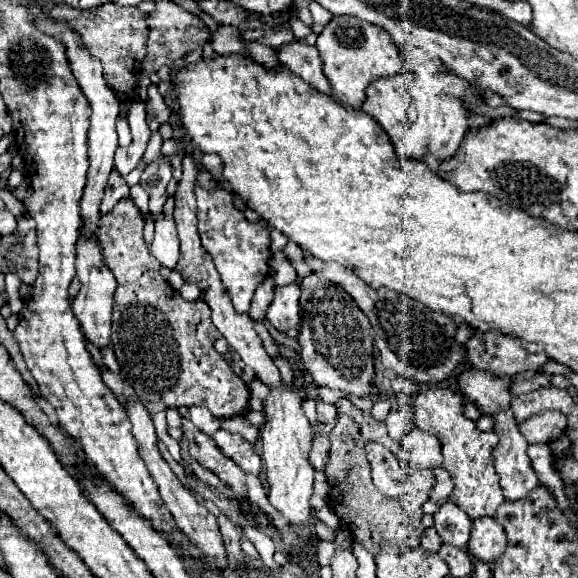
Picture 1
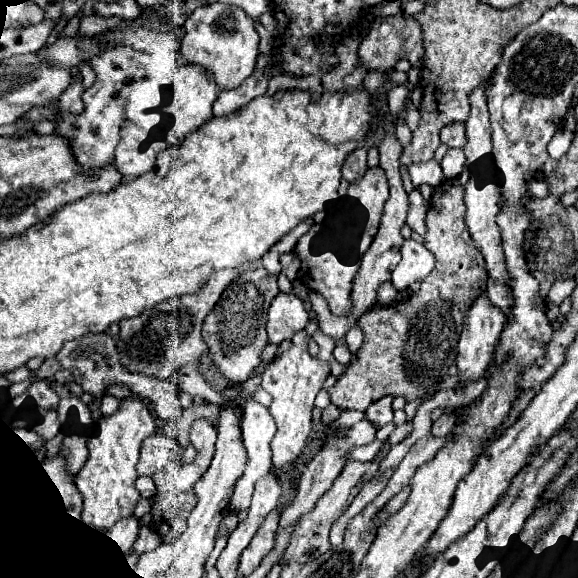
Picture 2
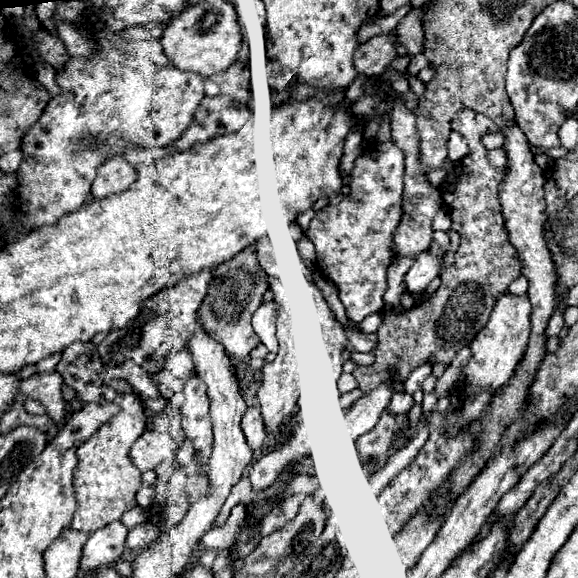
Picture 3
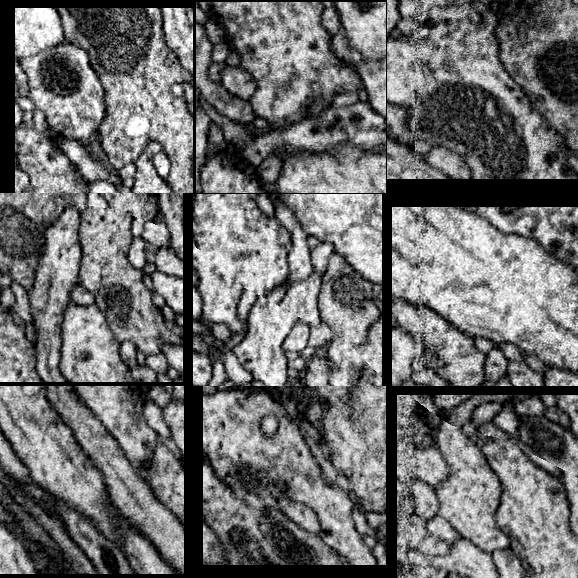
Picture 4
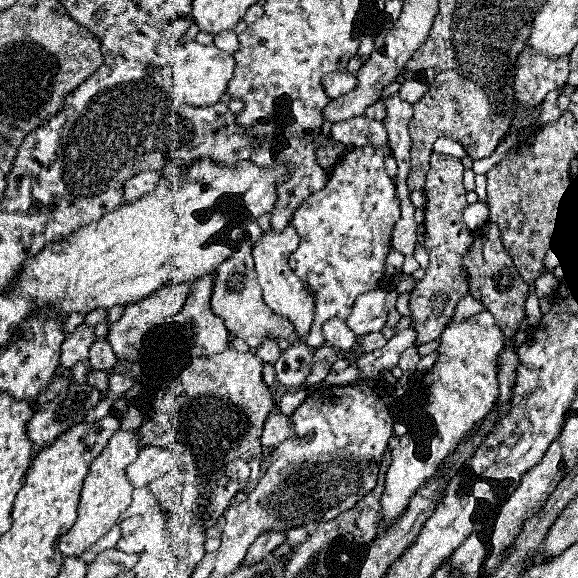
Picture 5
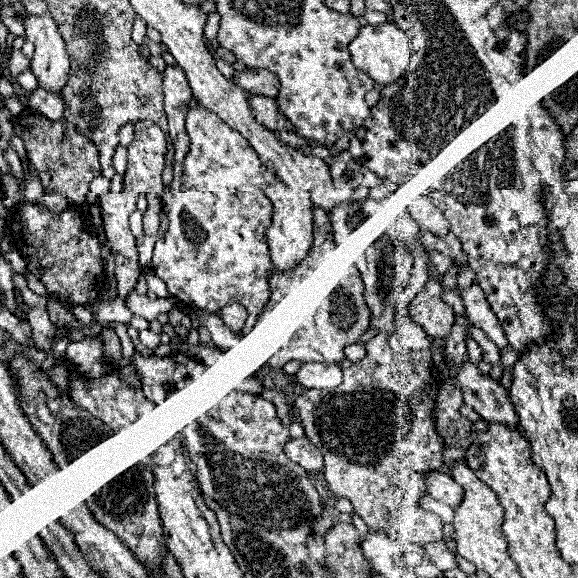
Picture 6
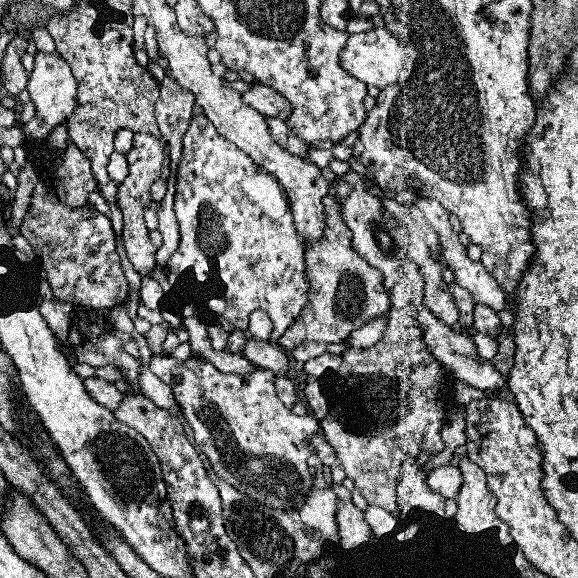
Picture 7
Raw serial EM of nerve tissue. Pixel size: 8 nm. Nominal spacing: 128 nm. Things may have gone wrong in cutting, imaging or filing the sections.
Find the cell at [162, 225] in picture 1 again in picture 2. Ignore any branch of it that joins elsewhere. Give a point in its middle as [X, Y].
[416, 263]

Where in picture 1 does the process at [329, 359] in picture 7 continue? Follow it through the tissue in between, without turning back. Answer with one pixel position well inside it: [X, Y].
[282, 312]

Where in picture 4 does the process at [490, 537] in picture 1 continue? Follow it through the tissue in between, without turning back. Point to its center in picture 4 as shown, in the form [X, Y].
[509, 569]

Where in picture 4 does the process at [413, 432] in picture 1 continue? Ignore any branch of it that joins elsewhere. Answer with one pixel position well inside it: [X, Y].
[426, 464]

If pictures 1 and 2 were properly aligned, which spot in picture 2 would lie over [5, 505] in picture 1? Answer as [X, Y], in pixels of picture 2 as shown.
[572, 505]

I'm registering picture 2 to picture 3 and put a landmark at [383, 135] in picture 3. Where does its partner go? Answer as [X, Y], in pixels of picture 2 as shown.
[372, 146]

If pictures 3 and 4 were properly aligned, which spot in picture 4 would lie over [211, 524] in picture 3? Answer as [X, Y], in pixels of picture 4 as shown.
[363, 514]

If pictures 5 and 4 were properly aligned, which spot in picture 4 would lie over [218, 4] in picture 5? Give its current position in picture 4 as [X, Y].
[372, 11]

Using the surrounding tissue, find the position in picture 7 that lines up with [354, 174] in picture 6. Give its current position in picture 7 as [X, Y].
[347, 182]

